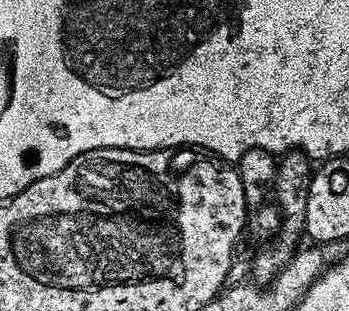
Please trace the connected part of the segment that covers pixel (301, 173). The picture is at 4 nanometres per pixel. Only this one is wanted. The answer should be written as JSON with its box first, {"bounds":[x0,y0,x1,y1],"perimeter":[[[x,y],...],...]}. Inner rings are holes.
{"bounds":[250,150,312,284],"perimeter":[[[291,150],[281,155],[277,163],[277,178],[272,187],[272,194],[276,199],[279,214],[282,215],[282,226],[277,230],[276,237],[269,243],[270,250],[262,250],[254,258],[250,266],[250,274],[255,283],[265,284],[274,281],[278,274],[287,266],[294,257],[303,241],[306,229],[306,209],[308,208],[308,192],[312,177],[312,162],[300,150]]]}

